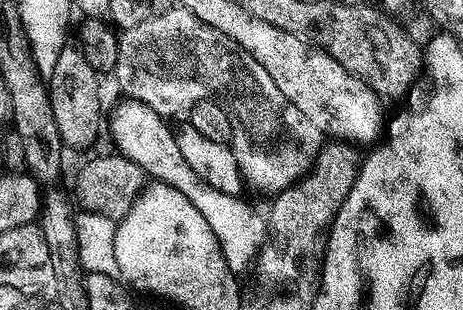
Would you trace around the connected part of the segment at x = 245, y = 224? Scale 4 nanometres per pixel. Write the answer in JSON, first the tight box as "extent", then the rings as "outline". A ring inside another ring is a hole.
{"extent":[109,99,267,274],"outline":[[[123,99],[123,102],[109,113],[109,125],[110,121],[111,137],[119,148],[116,150],[128,161],[141,166],[148,178],[154,179],[160,185],[168,185],[181,191],[181,195],[185,195],[185,199],[189,199],[189,203],[193,203],[193,207],[201,211],[205,223],[209,223],[209,231],[217,235],[217,243],[232,274],[246,274],[267,239],[264,214],[259,214],[249,202],[243,201],[242,196],[234,197],[205,183],[205,179],[201,179],[201,175],[197,175],[197,171],[193,171],[193,167],[185,163],[185,155],[181,155],[181,147],[177,147],[176,130],[170,129],[163,122],[166,121],[164,114],[153,111],[153,107],[149,107],[145,102]]]}

